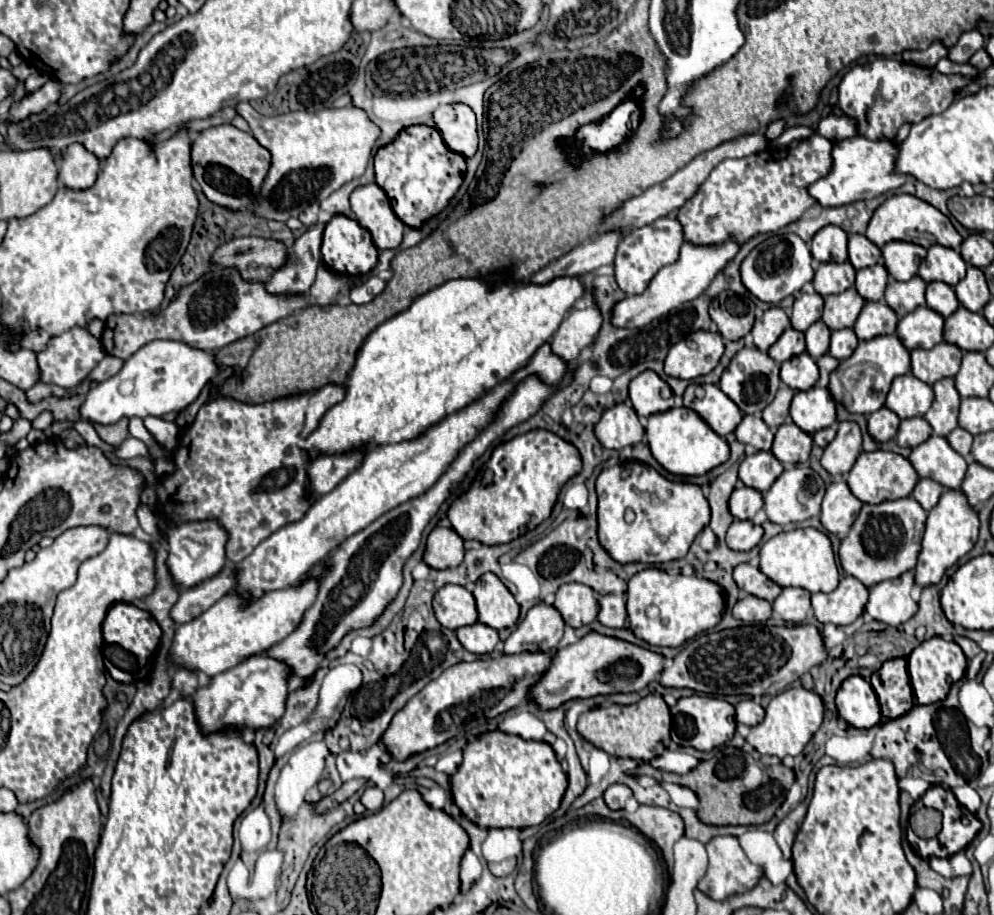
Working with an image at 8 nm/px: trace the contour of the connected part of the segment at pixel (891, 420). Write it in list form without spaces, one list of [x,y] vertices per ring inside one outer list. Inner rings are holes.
[[[883,406],[881,410],[869,414],[869,424],[867,424],[869,434],[879,440],[879,442],[887,442],[891,440],[897,430],[899,430],[899,416],[895,412],[891,412],[887,406]]]

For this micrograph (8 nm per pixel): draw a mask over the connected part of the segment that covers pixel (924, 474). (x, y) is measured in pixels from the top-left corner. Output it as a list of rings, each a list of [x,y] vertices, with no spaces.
[[[931,436],[927,442],[915,446],[909,462],[921,478],[933,478],[947,488],[959,488],[967,470],[967,460],[949,446],[945,436]]]

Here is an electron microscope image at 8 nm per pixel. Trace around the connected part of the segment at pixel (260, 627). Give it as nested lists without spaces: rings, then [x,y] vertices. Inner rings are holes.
[[[305,576],[301,582],[281,590],[269,590],[261,598],[255,598],[251,594],[239,596],[237,592],[225,594],[199,618],[177,626],[171,648],[171,662],[213,676],[237,666],[251,656],[265,654],[269,646],[285,640],[301,624],[305,610],[317,598],[319,584],[319,576]]]

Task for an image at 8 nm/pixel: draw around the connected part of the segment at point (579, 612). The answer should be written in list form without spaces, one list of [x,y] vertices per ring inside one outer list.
[[[571,582],[557,590],[553,606],[561,612],[567,626],[581,628],[597,618],[597,592],[591,586]]]

